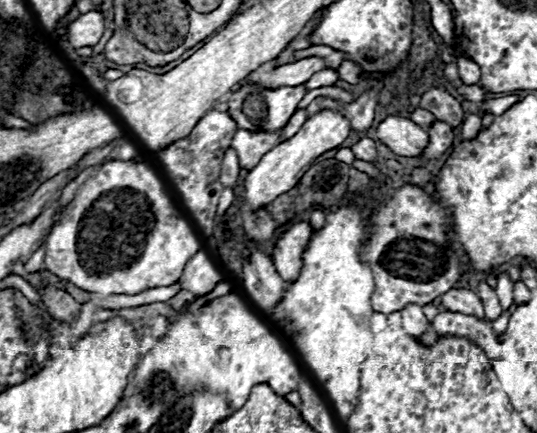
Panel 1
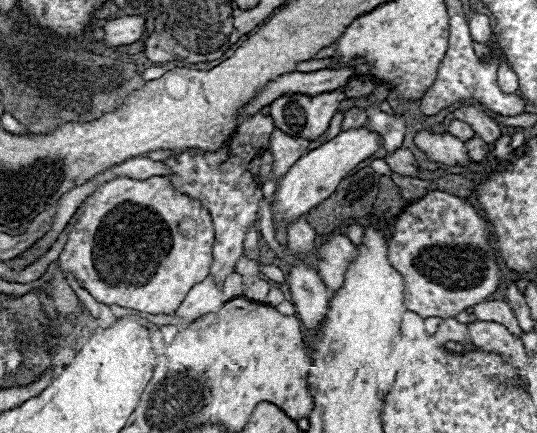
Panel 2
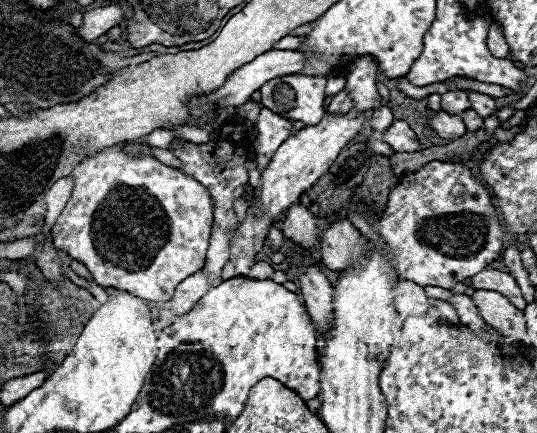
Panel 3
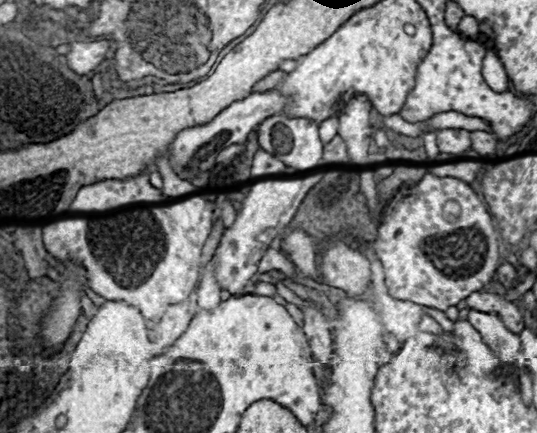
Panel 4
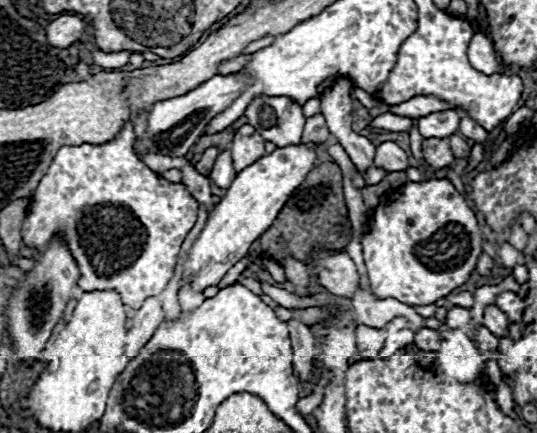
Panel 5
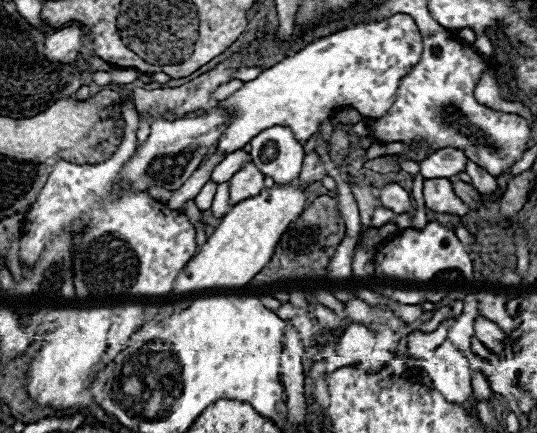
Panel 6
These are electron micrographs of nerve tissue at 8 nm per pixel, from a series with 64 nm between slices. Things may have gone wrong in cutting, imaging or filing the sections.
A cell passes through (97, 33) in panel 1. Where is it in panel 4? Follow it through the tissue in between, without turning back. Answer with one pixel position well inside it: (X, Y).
(82, 57)

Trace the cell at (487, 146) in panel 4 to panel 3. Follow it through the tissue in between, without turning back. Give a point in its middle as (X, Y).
(485, 105)

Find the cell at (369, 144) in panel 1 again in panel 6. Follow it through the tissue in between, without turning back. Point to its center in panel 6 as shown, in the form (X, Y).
(397, 199)

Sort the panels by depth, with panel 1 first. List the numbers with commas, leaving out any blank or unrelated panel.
1, 2, 3, 4, 5, 6

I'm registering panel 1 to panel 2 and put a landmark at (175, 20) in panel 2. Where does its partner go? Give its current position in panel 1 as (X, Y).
(130, 22)

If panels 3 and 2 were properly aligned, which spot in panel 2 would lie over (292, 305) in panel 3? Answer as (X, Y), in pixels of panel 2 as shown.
(292, 327)

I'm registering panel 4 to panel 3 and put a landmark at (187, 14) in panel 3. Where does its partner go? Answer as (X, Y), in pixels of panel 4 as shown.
(182, 50)

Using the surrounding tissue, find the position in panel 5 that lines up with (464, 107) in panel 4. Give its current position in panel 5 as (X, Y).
(449, 88)

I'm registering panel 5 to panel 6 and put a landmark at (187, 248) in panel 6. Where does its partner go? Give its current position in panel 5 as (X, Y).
(190, 217)

